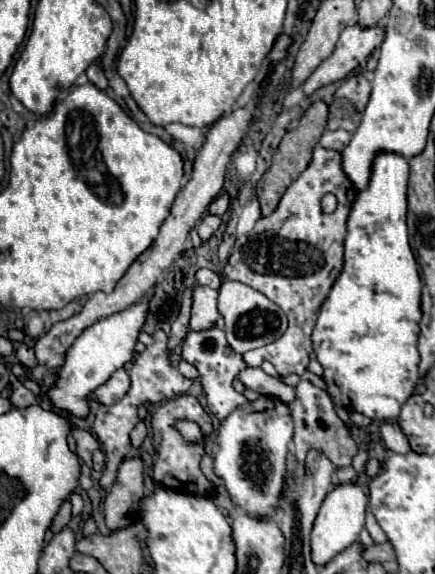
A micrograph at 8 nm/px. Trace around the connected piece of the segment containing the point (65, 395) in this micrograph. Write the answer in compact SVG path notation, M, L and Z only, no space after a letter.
M153 293L143 295L137 303L129 305L125 311L119 311L117 315L109 315L109 319L93 323L77 337L77 341L67 351L67 359L59 371L57 385L49 389L49 399L57 409L69 411L77 417L85 417L89 413L87 395L95 391L99 385L103 385L113 375L113 371L117 371L135 357L135 343L149 313L151 299Z

